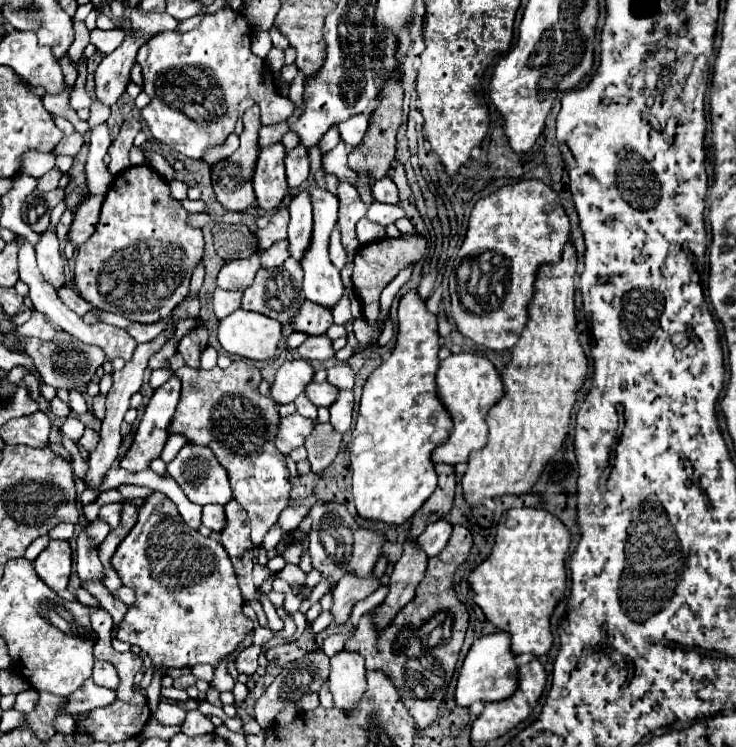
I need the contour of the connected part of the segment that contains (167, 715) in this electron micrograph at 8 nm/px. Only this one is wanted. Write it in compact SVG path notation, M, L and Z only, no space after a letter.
M161 701L157 711L155 711L155 717L163 725L181 725L183 719L185 719L185 711L181 707L177 707L175 703Z

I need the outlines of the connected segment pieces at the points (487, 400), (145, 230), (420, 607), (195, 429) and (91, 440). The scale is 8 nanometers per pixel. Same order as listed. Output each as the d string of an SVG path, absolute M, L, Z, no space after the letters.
M475 353L449 355L445 361L441 361L439 371L437 371L437 395L445 403L445 407L453 419L453 431L451 431L447 443L439 445L433 451L431 459L433 459L433 463L447 463L447 465L465 463L469 459L469 453L485 447L485 443L487 443L489 431L487 431L485 415L505 395L501 375L497 373L495 365L487 357L481 357Z
M135 165L117 175L107 191L95 233L79 247L75 257L75 285L93 307L119 313L137 323L157 323L189 293L193 269L203 259L203 231L187 223L189 213L171 193L169 183L151 167Z
M453 525L449 545L439 555L429 557L427 573L417 587L415 599L409 601L395 615L393 623L383 629L377 629L371 615L365 613L345 643L345 651L357 651L365 657L367 671L383 671L393 681L419 729L427 729L437 719L439 705L455 673L459 651L465 639L469 613L457 599L453 589L453 575L467 559L471 547L473 539L469 529L463 525Z
M235 359L227 369L191 369L173 371L181 379L181 401L169 423L169 433L183 435L189 443L209 447L215 459L225 467L233 497L249 513L251 541L263 543L265 533L289 505L289 469L285 455L277 451L275 437L279 431L279 413L275 401L259 393L261 371L243 359Z
M85 429L85 433L83 433L79 445L83 445L83 447L91 453L93 447L97 447L97 439L99 439L99 433L97 433L97 431L93 431L93 429Z

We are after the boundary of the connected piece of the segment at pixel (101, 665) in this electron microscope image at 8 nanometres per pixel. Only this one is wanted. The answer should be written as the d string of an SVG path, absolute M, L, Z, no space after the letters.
M95 661L91 679L93 679L97 685L107 687L107 689L111 689L111 691L115 691L115 689L119 687L117 669L115 669L111 663L105 663L105 661Z

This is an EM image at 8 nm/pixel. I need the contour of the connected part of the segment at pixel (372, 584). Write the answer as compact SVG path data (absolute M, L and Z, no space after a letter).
M343 575L333 589L333 621L345 623L353 605L365 597L369 597L379 587L379 579L369 575L361 579L359 575Z

